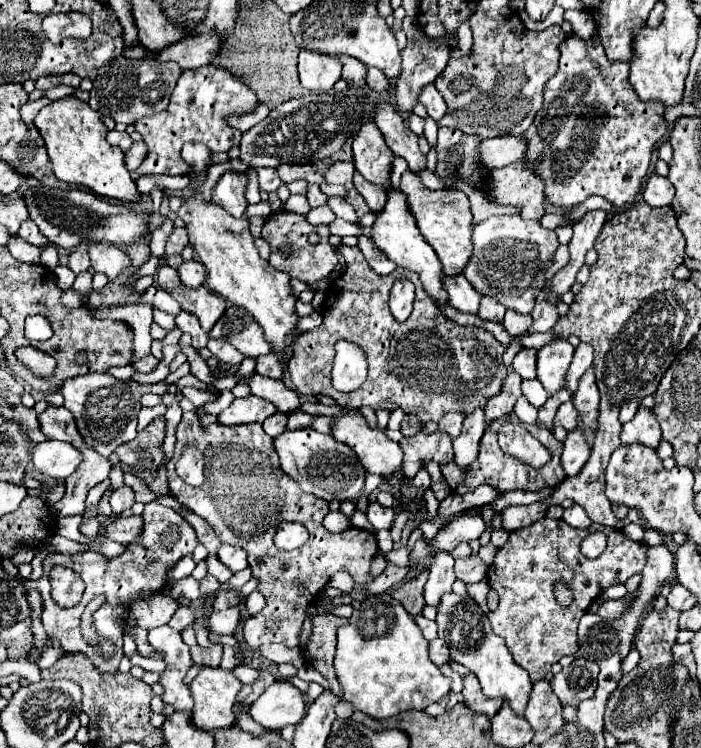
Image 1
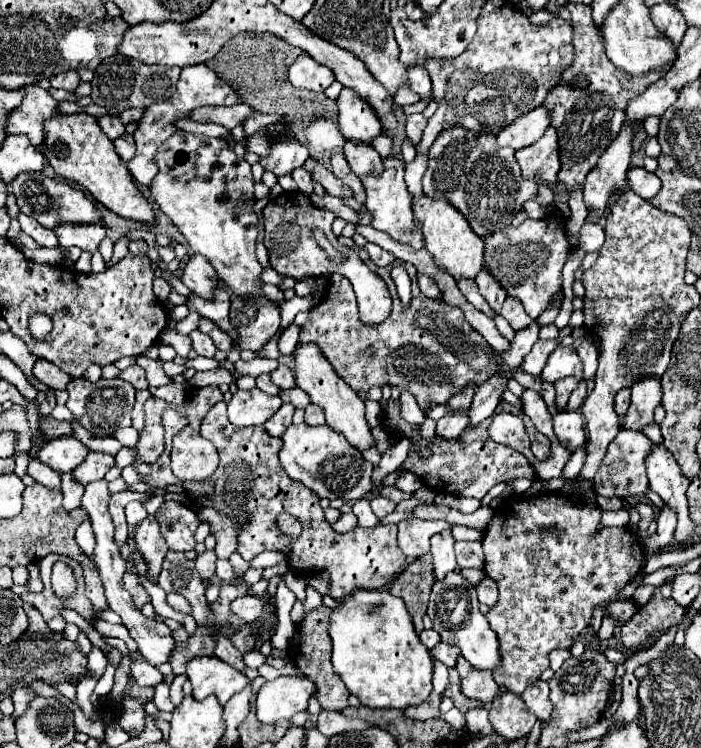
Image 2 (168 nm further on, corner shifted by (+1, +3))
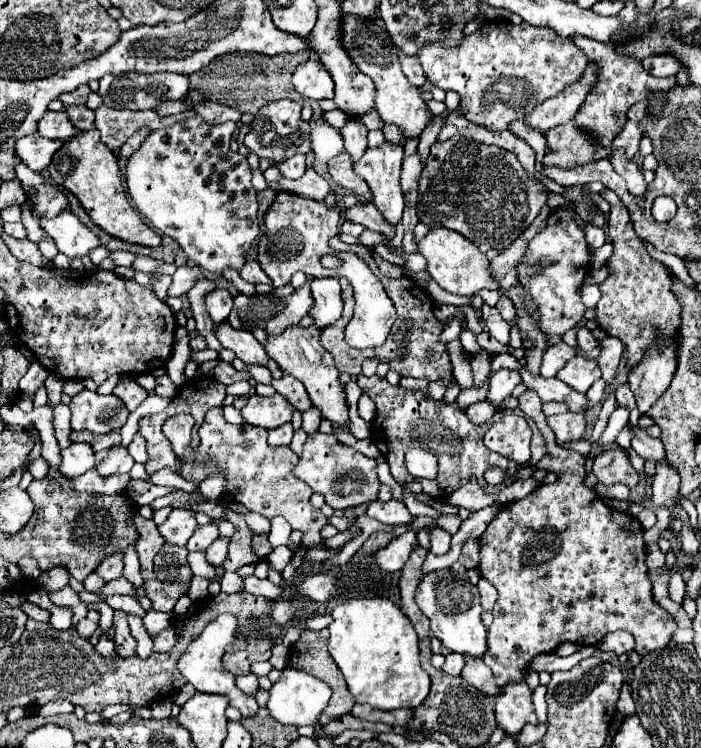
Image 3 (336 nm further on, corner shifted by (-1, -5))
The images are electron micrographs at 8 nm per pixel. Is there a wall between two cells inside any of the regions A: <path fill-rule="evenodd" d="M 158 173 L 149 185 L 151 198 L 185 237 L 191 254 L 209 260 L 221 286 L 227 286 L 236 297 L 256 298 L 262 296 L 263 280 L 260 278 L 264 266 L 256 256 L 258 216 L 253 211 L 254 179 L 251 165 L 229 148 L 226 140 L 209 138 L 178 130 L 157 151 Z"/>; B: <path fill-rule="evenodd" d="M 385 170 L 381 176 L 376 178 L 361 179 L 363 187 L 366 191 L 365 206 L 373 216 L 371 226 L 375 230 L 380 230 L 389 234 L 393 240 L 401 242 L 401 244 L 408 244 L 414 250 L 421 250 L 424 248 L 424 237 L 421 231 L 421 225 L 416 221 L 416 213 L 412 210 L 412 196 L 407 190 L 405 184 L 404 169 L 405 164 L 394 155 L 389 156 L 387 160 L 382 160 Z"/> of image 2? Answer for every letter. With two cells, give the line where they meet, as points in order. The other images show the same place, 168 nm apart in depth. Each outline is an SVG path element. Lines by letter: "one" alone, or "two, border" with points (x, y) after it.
A: one
B: one

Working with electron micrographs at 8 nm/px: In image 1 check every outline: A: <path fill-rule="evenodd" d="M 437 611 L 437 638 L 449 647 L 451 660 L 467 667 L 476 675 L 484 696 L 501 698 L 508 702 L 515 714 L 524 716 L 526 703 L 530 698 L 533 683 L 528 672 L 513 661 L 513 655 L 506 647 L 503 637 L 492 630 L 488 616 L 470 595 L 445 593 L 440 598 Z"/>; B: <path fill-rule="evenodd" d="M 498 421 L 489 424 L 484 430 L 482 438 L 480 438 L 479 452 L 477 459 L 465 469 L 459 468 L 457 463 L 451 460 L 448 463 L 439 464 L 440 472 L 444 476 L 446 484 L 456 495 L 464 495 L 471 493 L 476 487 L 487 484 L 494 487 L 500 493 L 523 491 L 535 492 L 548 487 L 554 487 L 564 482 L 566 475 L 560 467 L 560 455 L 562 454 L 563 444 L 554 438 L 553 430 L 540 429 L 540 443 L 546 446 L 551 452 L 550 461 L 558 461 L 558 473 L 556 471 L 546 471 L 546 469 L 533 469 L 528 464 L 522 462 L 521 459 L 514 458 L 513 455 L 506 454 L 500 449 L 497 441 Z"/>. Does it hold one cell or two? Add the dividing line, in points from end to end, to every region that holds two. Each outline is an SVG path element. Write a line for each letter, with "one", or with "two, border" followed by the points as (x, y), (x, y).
A: one
B: one

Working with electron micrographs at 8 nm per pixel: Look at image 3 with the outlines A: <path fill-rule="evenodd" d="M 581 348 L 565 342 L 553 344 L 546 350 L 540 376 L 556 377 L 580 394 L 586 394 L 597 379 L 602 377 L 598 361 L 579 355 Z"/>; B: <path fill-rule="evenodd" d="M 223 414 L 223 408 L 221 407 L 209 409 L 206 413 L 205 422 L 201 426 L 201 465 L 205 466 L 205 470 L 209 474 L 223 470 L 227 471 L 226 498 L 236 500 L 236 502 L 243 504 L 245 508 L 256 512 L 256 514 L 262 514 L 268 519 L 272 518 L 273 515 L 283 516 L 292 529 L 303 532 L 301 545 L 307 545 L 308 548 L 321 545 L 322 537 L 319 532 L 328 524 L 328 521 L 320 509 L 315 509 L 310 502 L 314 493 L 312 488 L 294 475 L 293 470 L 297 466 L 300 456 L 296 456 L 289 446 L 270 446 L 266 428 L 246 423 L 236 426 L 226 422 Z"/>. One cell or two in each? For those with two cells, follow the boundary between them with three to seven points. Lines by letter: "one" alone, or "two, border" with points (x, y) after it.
A: two, border (578, 355), (570, 359), (558, 371), (556, 376)
B: one

